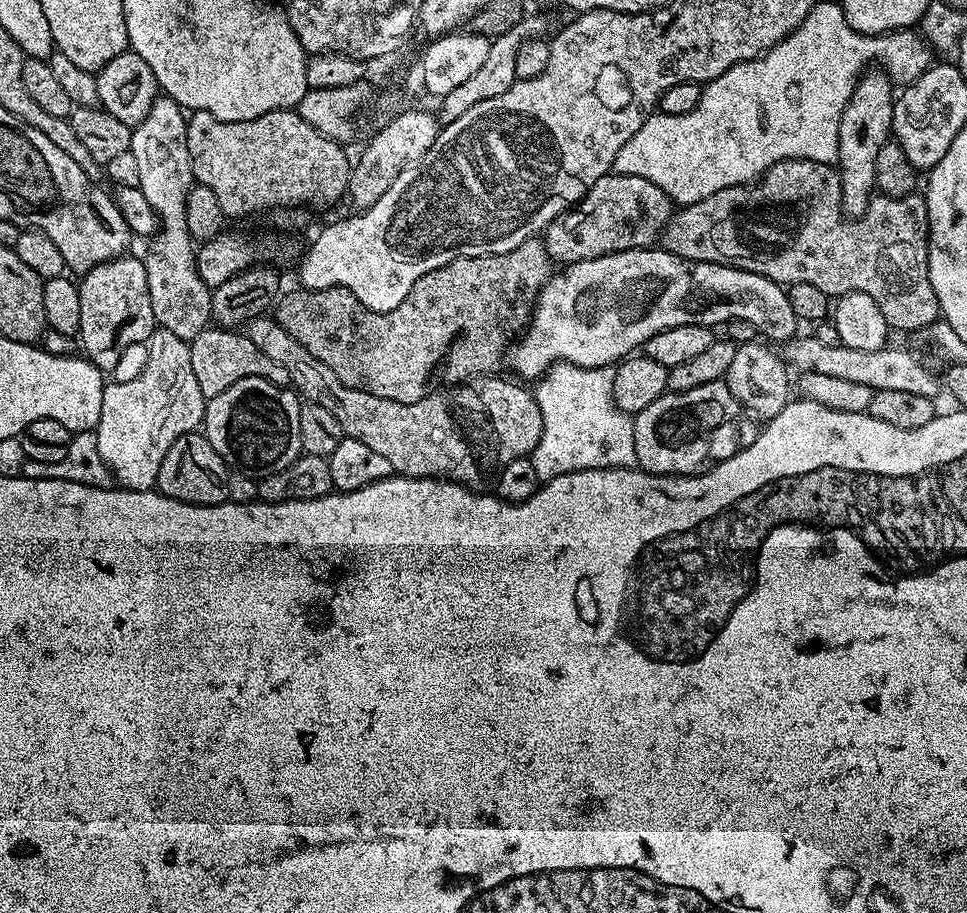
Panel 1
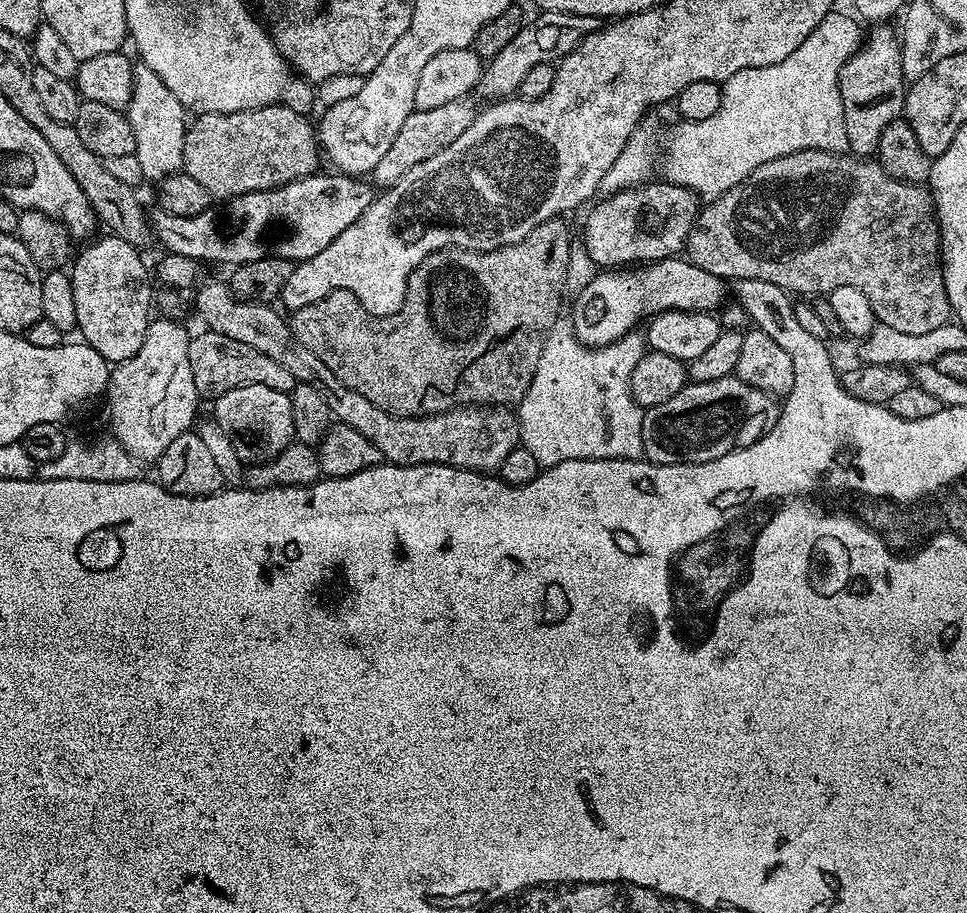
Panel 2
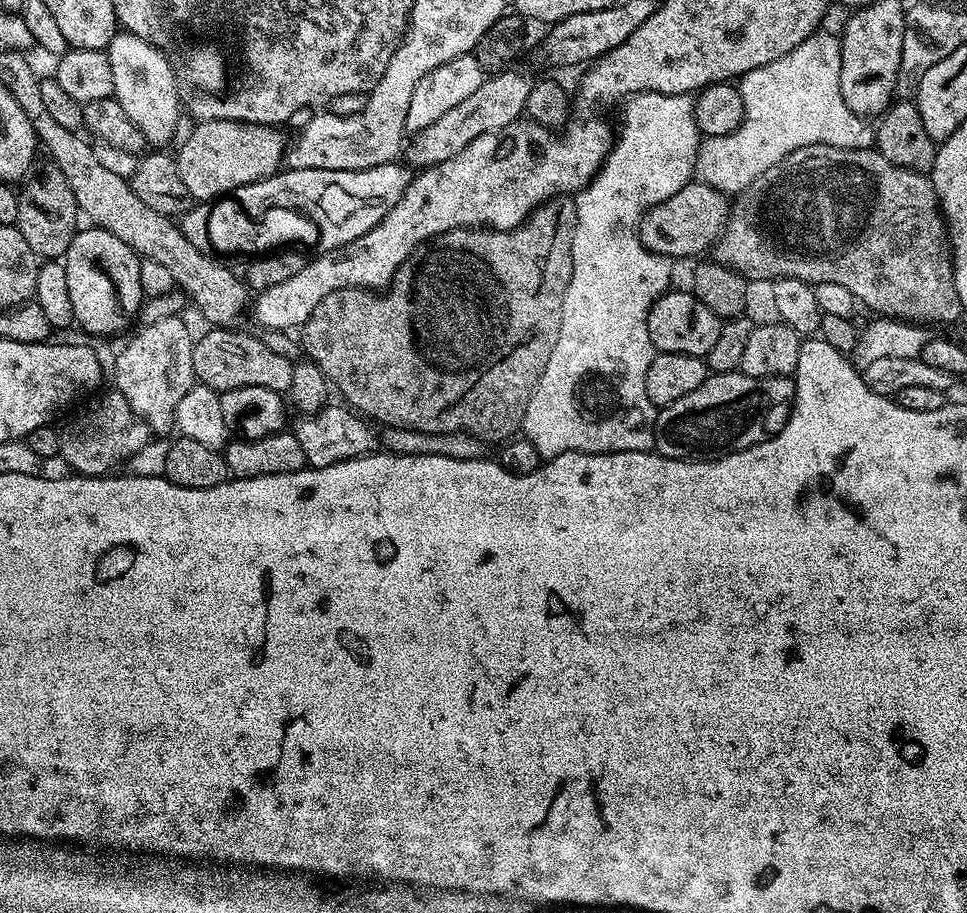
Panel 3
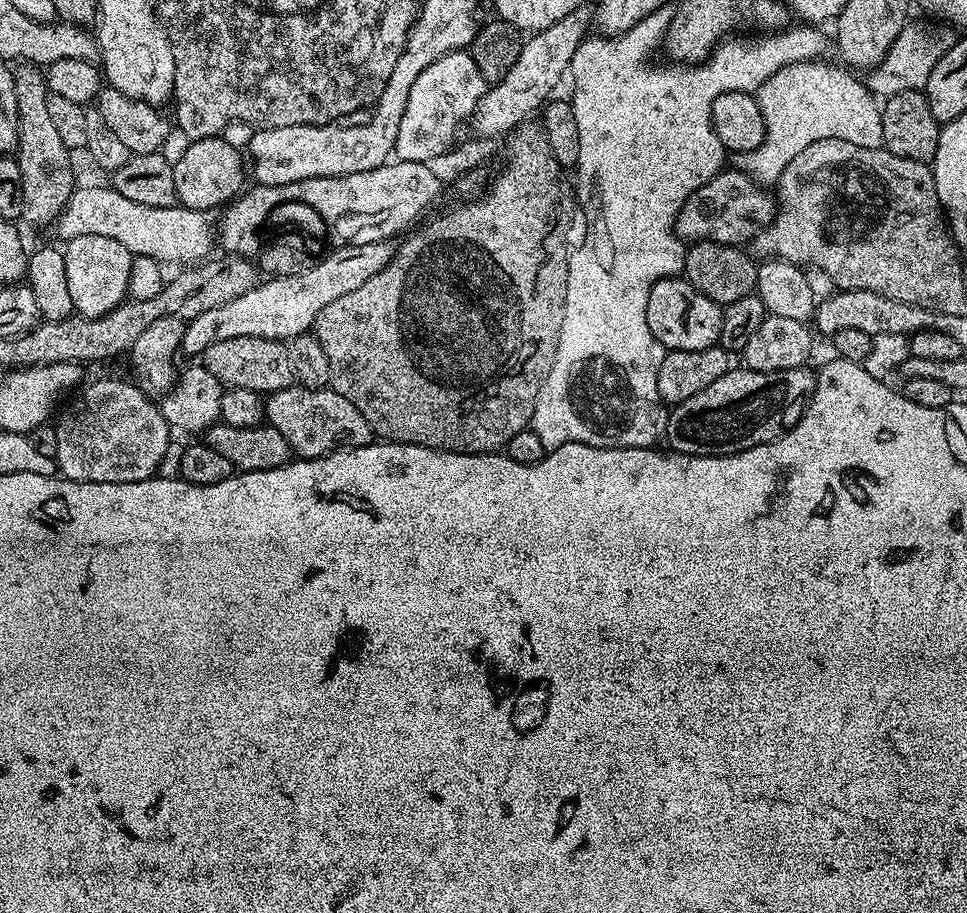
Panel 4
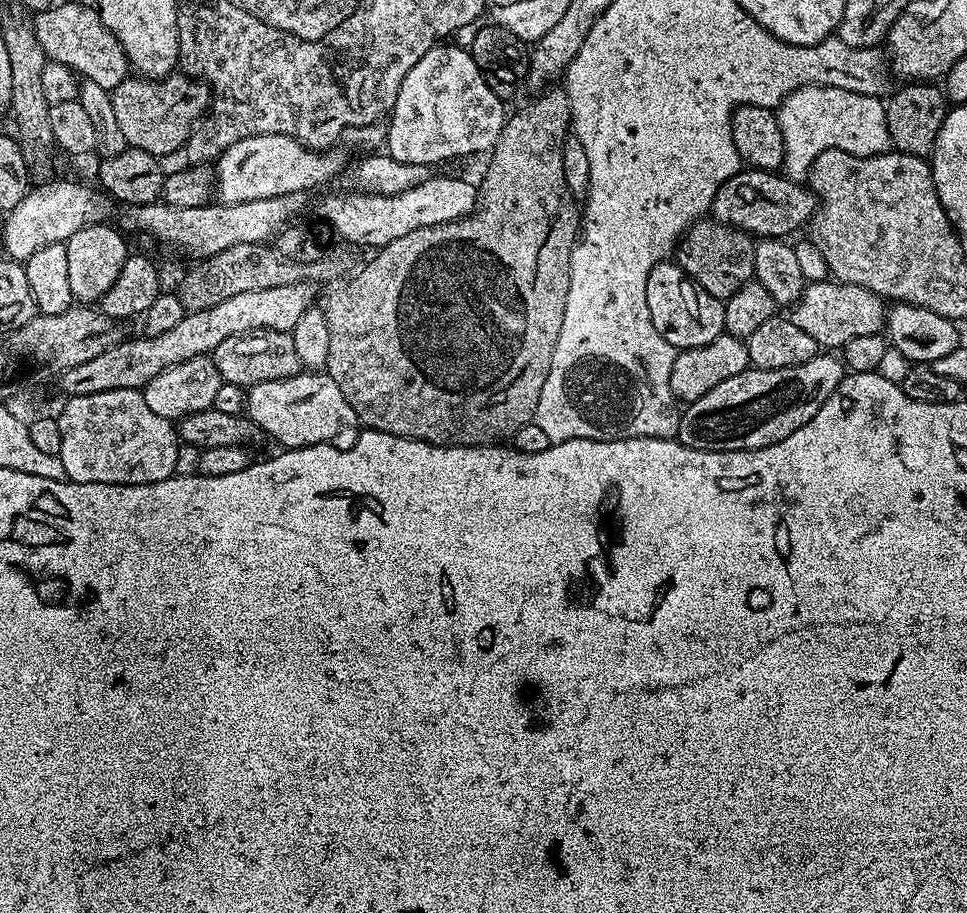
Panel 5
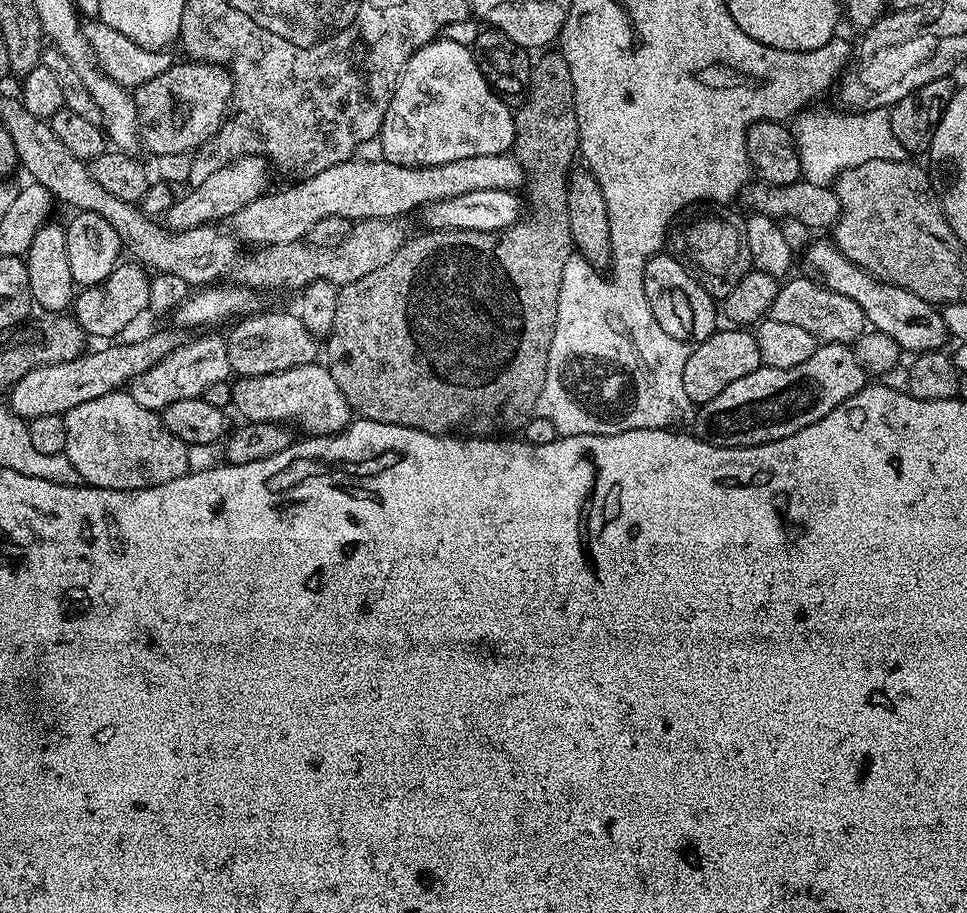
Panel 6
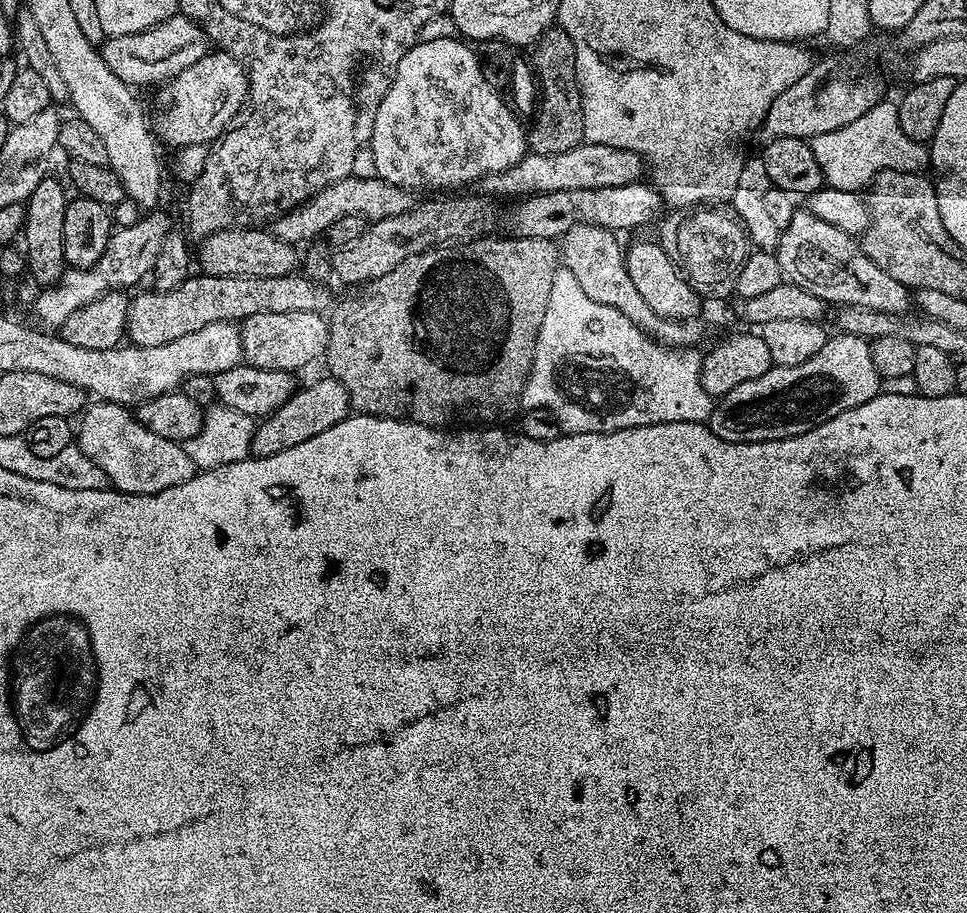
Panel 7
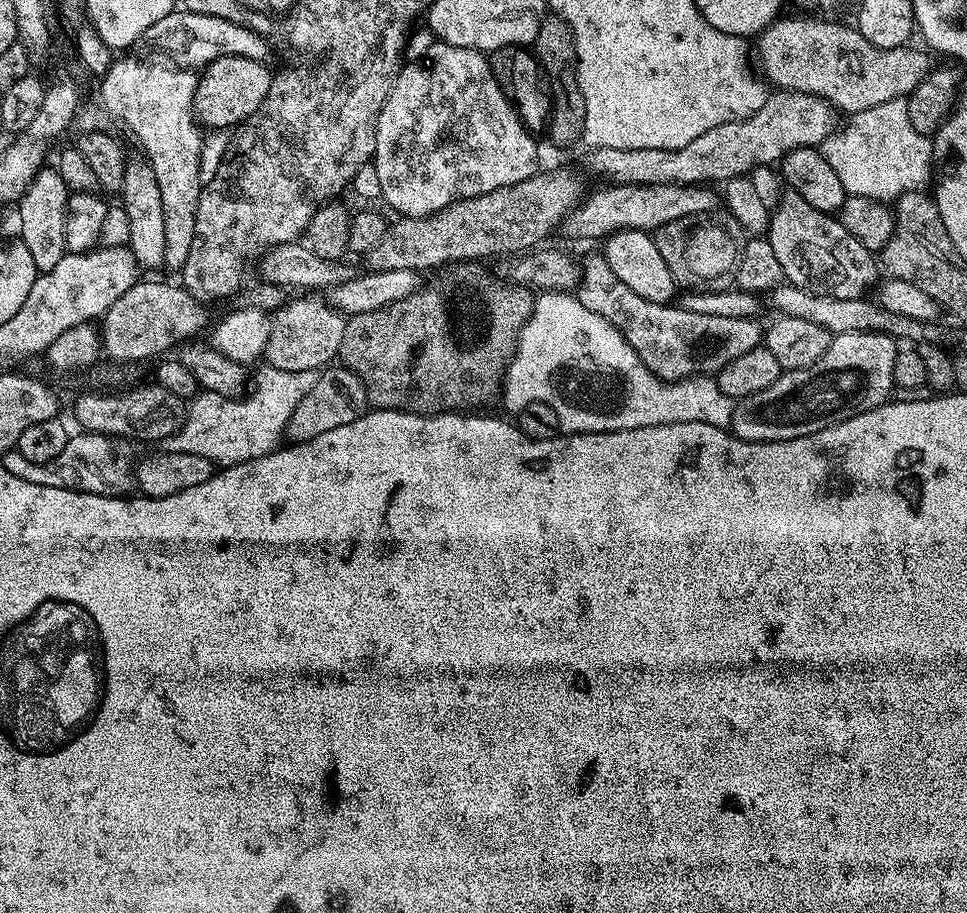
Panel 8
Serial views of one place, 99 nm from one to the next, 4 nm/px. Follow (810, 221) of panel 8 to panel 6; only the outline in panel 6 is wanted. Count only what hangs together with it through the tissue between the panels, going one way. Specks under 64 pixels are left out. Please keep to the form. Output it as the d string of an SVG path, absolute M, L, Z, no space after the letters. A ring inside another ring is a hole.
M813 239L806 249L807 256L809 266L817 272L815 275L818 277L819 283L838 294L846 294L846 298L854 298L854 302L858 302L858 306L862 306L865 321L875 331L890 334L890 338L894 338L894 342L898 342L898 346L905 353L935 352L943 349L945 347L944 343L949 343L950 337L948 327L944 321L944 313L937 305L918 298L918 294L910 294L910 290L902 290L902 286L894 286L886 283L885 280L877 280L865 268L860 268L854 262L850 262L850 258L846 258L846 254L842 254L842 250L831 239Z

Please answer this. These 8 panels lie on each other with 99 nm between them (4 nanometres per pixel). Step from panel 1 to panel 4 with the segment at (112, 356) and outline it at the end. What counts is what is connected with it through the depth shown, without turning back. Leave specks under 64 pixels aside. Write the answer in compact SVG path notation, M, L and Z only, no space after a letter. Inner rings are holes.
M82 234L82 238L67 241L62 251L66 262L66 283L75 315L98 318L102 314L110 314L110 310L124 303L128 296L133 255L126 250L126 246L122 246L122 242L102 238L102 234Z

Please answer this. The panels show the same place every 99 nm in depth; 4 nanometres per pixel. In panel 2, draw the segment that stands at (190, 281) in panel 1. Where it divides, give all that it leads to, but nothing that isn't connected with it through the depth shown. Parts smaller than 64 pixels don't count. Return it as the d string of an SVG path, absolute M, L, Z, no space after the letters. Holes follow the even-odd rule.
M137 63L134 68L134 90L126 109L130 126L136 139L136 157L142 165L145 181L159 182L181 171L184 166L184 133L186 131L186 109L154 70Z

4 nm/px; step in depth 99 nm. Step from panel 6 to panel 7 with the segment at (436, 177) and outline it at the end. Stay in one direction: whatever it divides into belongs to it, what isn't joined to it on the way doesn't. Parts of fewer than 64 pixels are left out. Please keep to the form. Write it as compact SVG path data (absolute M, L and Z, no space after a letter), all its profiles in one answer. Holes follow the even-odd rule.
M581 142L577 148L565 152L547 154L525 154L514 166L503 168L501 172L489 172L478 180L479 191L485 197L516 196L526 198L537 192L557 192L558 190L582 190L588 184L602 186L626 186L637 183L646 172L643 156L632 150L622 150L614 146ZM350 175L345 180L334 182L326 186L311 200L305 200L296 208L282 216L277 216L274 221L274 233L278 239L288 244L304 246L327 233L328 227L338 218L347 216L361 216L366 222L381 220L382 218L394 218L394 214L402 214L410 210L414 203L413 193L407 188L399 188L397 184L391 184L379 178L358 178Z

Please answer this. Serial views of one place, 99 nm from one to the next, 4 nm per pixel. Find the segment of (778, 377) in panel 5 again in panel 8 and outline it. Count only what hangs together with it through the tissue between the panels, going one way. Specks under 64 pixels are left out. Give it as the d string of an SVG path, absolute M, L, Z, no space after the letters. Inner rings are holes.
M855 332L833 336L826 354L822 354L814 366L793 372L781 371L774 386L766 386L766 390L758 390L758 394L746 396L739 401L732 414L731 431L740 440L793 440L809 436L818 430L826 430L842 423L846 418L874 410L879 404L889 403L894 391L894 362L898 351L896 344L897 341L885 332Z

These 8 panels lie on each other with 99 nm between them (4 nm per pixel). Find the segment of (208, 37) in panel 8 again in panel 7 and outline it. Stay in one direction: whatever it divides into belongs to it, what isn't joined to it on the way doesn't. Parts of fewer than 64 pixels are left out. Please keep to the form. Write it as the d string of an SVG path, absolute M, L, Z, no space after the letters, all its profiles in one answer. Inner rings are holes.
M177 14L138 34L109 36L99 45L99 50L106 66L110 66L110 70L114 70L114 74L118 74L122 82L133 86L160 86L182 74L182 70L194 66L198 58L208 55L210 41L208 35L193 20L186 15Z

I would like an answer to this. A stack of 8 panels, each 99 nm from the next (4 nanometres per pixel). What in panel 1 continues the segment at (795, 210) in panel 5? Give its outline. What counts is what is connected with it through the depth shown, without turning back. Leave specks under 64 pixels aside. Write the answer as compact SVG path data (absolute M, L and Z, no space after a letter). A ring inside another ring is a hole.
M609 174L598 178L579 204L563 212L557 220L550 221L542 239L548 257L557 265L577 264L606 254L653 247L673 211L672 199L658 190L654 182L646 182L646 178L637 176Z

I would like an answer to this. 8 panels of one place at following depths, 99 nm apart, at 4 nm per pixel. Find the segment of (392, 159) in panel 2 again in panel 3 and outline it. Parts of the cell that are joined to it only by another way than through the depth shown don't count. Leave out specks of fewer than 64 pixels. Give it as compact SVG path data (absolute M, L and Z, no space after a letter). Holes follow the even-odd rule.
M505 70L489 75L482 82L482 86L478 86L478 90L470 94L470 98L446 110L446 114L442 114L438 122L426 126L426 130L415 133L406 144L406 156L408 152L409 160L407 163L416 170L433 168L436 164L454 158L454 154L462 154L462 150L466 150L466 146L470 146L474 138L482 138L482 134L490 134L521 119L525 115L526 98L530 98L534 80L526 73L516 71Z

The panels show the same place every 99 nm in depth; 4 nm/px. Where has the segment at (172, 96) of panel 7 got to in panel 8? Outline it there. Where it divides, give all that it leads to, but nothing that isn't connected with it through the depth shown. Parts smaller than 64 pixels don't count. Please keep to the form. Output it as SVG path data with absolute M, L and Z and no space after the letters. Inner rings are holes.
M237 56L210 62L196 81L196 93L192 99L192 110L197 121L208 130L228 130L254 115L272 85L273 73L268 72L268 66L254 58Z

